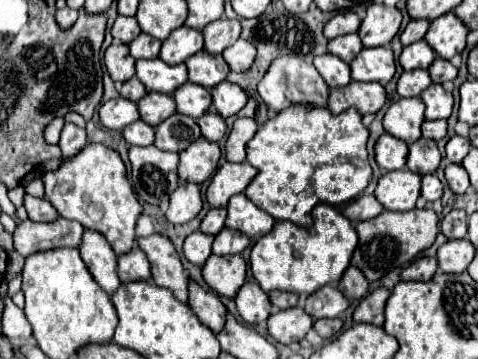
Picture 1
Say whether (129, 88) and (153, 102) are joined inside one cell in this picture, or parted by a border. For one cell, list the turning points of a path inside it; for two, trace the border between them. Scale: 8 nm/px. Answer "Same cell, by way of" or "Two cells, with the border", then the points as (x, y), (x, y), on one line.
Two cells, with the border (136, 103), (141, 98), (143, 98), (143, 96), (146, 96), (148, 94), (148, 91)

